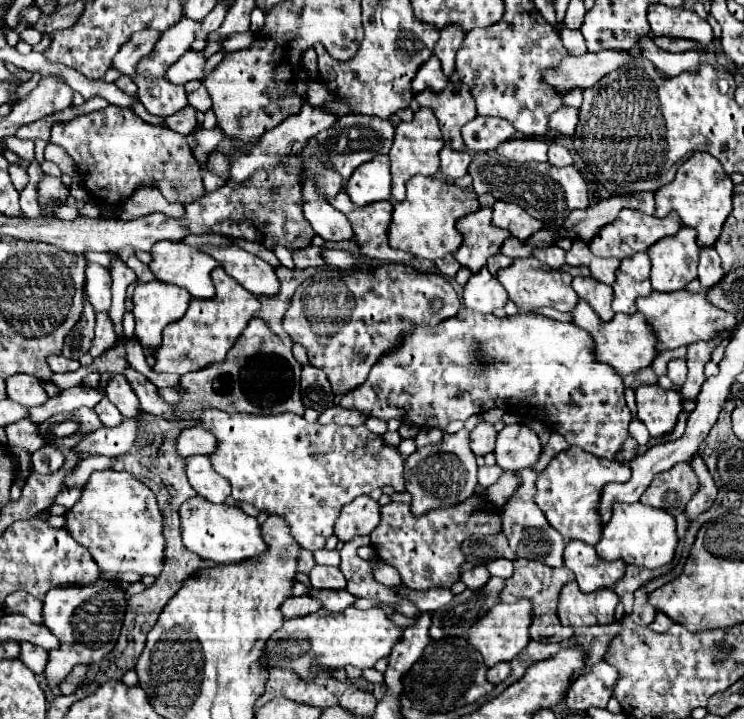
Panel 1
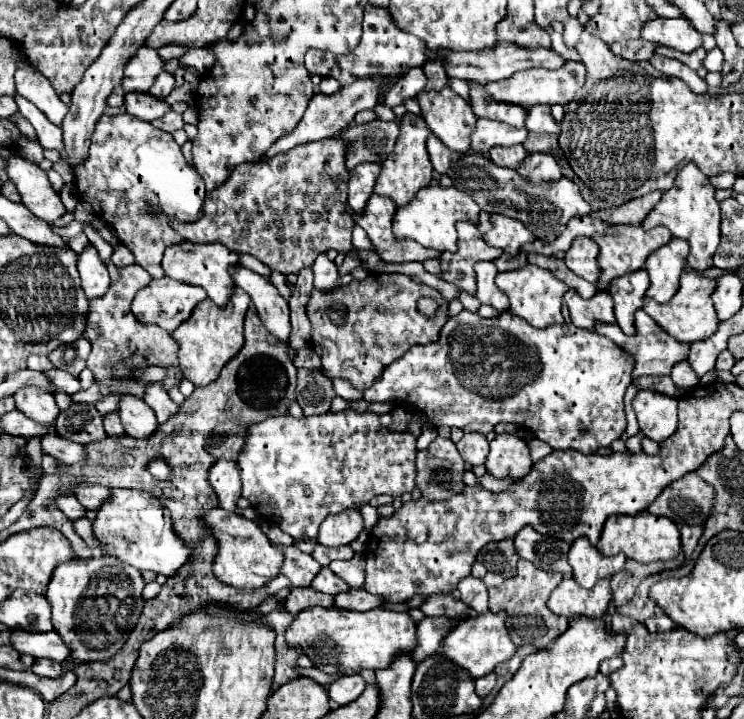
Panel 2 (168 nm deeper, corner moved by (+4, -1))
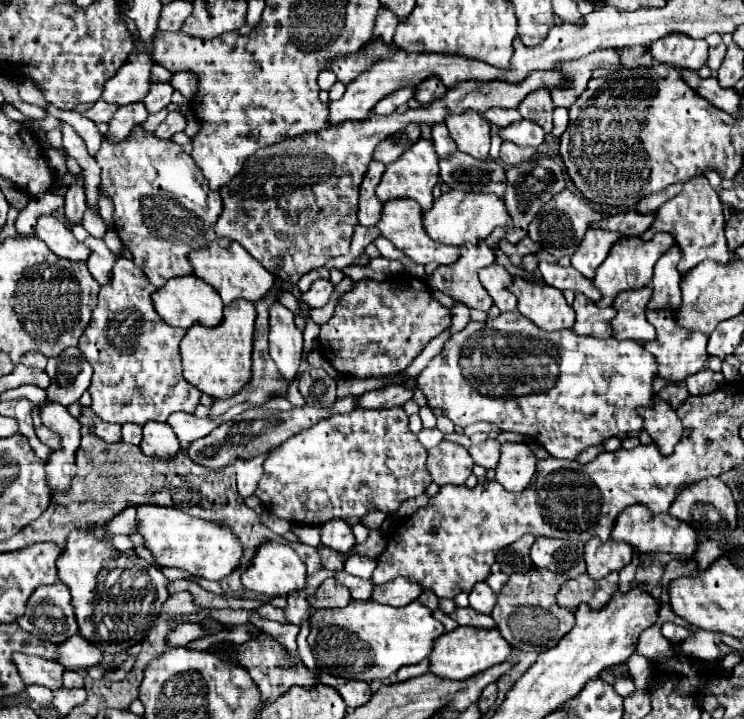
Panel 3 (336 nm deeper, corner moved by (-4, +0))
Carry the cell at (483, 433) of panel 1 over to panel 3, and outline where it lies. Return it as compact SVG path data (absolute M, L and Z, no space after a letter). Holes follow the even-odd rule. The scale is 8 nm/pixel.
M486 439L480 445L472 445L470 455L476 465L484 469L496 469L498 457L500 457L500 443L496 439Z

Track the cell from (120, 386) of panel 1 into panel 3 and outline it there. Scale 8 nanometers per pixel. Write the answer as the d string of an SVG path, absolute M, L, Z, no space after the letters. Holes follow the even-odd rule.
M150 421L142 427L144 439L140 443L142 453L154 459L174 459L180 453L180 443L176 433L170 429L168 423Z

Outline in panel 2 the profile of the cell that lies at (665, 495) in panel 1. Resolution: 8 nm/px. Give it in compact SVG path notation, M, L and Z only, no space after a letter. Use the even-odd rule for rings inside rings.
M696 472L684 474L674 480L674 484L666 486L662 494L648 506L650 514L668 516L676 524L684 520L684 524L702 524L712 512L714 488L706 484Z

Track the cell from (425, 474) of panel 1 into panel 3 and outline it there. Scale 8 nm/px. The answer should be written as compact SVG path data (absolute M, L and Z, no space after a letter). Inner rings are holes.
M442 441L434 449L428 451L426 467L432 475L432 481L442 485L464 485L464 481L472 475L474 461L470 453L456 443Z

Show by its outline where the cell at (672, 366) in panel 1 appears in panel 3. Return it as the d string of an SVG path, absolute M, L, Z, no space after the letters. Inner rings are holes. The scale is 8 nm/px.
M702 369L698 371L696 375L690 375L686 379L686 387L688 387L688 393L690 395L706 395L706 393L712 393L714 389L718 389L718 385L724 383L724 377L722 373L714 373L710 369Z

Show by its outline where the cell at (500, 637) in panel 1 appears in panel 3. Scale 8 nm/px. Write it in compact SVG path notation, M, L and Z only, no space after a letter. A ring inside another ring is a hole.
M458 627L450 633L444 633L434 641L434 649L430 653L430 667L428 671L442 679L462 681L472 675L478 675L490 669L496 663L502 663L510 657L512 647L510 643L498 633L498 629L474 629L474 627Z

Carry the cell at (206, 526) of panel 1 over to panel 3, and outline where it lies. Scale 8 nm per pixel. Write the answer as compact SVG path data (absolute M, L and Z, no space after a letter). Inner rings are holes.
M276 541L264 543L254 561L252 567L242 575L242 585L248 591L254 591L258 595L266 597L288 597L294 591L300 591L306 587L306 565L300 561L300 557L294 553L290 545L280 545Z

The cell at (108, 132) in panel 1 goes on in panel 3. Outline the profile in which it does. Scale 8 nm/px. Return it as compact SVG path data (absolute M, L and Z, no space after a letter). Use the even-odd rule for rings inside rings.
M140 125L134 127L132 135L122 143L102 141L100 151L96 153L96 163L102 169L102 191L114 201L114 229L126 249L134 255L134 265L138 265L150 283L160 289L168 279L190 275L190 253L194 249L208 247L210 243L230 245L228 239L220 239L214 233L214 225L222 213L222 197L210 191L208 181L194 165L192 157L182 151L180 145L172 141L162 141L152 133L146 133Z

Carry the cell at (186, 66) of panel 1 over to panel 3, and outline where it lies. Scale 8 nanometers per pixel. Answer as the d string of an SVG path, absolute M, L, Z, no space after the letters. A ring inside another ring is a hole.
M152 83L150 93L144 97L142 103L146 105L148 113L158 113L170 105L172 93L174 93L174 89L168 83Z

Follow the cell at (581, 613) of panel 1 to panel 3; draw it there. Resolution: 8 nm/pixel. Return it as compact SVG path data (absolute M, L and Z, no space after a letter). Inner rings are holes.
M586 573L576 577L576 579L568 579L558 595L556 601L560 607L566 607L570 611L576 611L580 603L588 603L592 609L602 609L610 597L614 595L614 591L618 589L618 573L610 573L604 579L590 579Z

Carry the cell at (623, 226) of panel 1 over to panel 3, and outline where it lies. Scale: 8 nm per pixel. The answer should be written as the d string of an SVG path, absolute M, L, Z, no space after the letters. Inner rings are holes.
M656 233L650 241L642 241L638 237L630 237L630 239L622 239L618 241L606 261L598 267L598 273L594 277L594 285L602 291L602 299L596 303L598 307L610 307L614 303L614 297L620 291L626 289L642 289L652 281L652 269L656 265L656 261L660 259L662 253L666 253L670 247L674 245L674 239L670 237L670 233Z

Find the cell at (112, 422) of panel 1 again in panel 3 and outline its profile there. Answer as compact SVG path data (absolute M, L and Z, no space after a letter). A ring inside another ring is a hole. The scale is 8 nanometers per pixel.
M132 423L122 425L122 441L126 441L126 443L134 443L134 445L140 445L140 441L142 441L142 427L132 425Z

